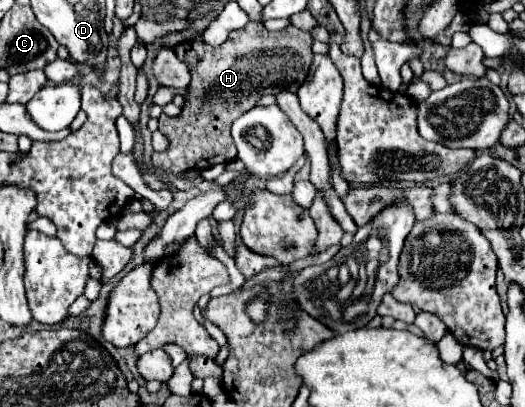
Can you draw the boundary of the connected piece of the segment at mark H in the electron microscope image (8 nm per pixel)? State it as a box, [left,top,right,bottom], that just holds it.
[152,21,312,179]

